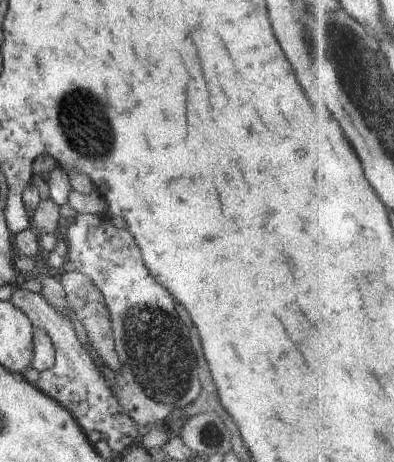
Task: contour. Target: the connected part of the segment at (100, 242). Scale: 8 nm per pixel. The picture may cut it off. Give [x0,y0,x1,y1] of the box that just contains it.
[68,214,200,426]

